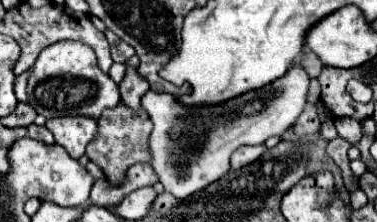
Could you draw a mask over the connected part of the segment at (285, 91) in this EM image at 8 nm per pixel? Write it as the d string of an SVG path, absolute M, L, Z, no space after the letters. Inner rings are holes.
M293 64L285 76L277 78L265 88L257 88L235 96L221 104L185 106L173 94L147 92L143 96L143 110L153 122L149 136L149 164L165 186L165 192L175 198L191 196L229 172L231 154L243 144L263 144L269 136L281 136L289 130L307 104L309 74L301 64Z

